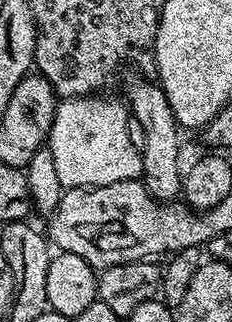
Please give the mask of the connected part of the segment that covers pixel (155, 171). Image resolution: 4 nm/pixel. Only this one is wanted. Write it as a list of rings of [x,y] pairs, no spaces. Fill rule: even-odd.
[[[155,80],[136,81],[128,89],[126,104],[130,116],[142,123],[146,131],[146,143],[140,148],[140,158],[144,172],[142,180],[151,197],[161,203],[172,203],[182,193],[182,165],[180,169],[180,136],[181,130],[174,119],[174,111],[166,99],[163,89]]]

